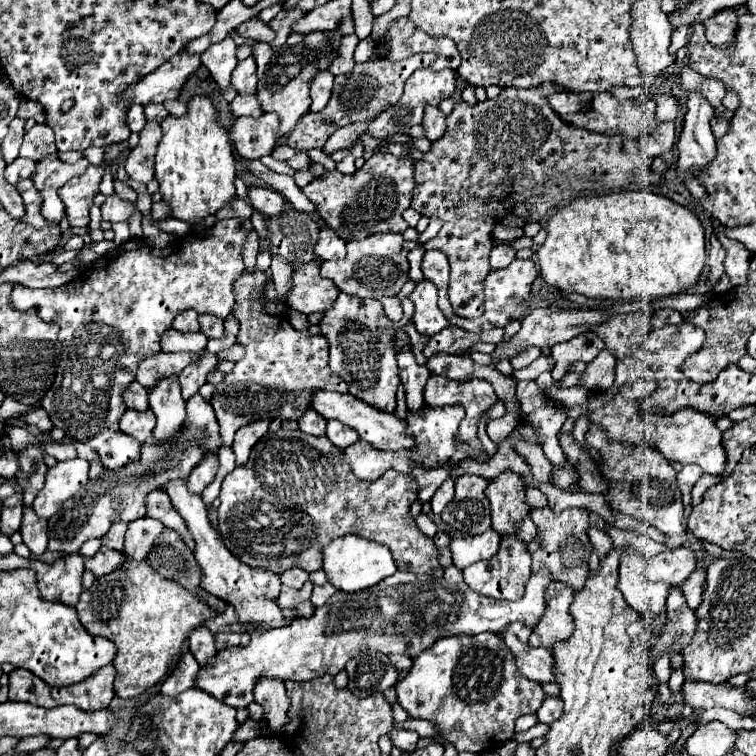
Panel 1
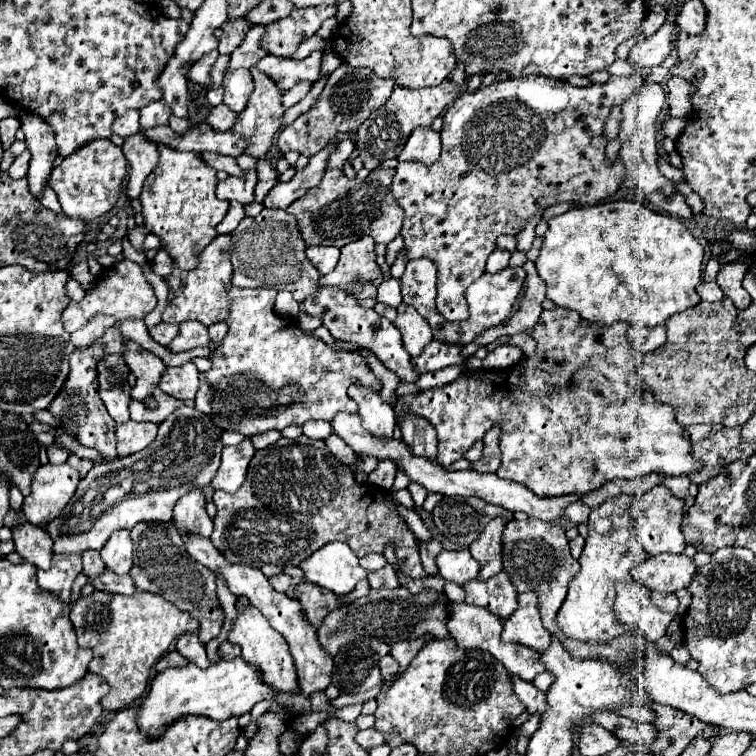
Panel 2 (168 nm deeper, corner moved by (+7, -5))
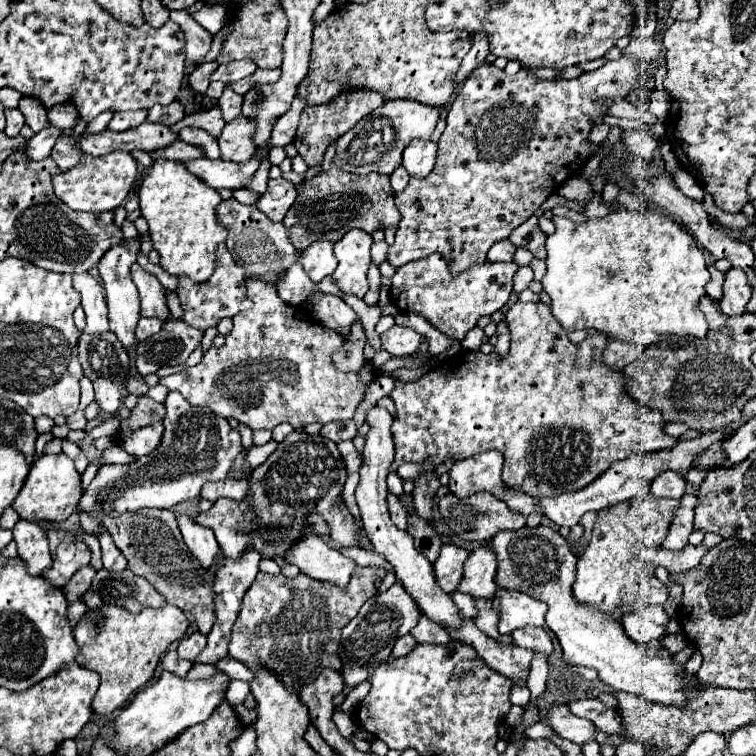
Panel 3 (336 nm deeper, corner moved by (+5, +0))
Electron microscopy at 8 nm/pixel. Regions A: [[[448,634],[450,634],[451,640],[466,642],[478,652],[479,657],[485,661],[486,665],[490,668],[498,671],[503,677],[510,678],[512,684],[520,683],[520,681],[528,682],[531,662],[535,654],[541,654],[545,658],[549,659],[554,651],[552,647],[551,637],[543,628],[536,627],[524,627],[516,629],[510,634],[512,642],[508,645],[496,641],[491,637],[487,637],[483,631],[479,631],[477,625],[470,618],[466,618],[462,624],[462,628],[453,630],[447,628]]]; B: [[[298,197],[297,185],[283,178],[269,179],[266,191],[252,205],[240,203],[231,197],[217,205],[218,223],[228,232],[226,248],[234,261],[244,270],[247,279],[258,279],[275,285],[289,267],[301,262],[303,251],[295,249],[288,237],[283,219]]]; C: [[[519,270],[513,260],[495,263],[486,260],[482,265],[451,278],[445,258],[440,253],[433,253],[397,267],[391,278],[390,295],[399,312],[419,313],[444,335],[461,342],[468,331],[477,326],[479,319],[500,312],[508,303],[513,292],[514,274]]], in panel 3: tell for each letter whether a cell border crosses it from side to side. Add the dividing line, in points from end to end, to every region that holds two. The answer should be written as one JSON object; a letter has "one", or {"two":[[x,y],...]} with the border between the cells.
{"A":{"two":[[509,645],[527,648],[535,653]]},"B":{"two":[[255,204],[271,220],[282,221]]},"C":"one"}

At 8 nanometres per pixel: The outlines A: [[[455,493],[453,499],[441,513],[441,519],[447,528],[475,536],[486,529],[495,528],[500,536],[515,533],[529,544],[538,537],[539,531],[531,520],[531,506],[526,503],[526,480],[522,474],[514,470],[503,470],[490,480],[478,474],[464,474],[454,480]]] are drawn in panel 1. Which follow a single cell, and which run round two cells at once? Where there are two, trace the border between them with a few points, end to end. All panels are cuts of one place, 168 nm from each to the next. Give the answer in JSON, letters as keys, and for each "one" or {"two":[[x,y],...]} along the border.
{"A":{"two":[[489,480],[485,493],[489,501],[491,527]]}}

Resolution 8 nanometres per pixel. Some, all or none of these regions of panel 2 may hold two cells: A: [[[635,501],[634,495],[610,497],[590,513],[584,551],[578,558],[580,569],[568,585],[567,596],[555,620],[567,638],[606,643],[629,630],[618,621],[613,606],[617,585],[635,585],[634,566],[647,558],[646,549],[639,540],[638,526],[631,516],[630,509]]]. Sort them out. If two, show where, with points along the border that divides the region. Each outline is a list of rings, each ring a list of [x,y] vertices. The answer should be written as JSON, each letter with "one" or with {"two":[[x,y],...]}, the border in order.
{"A":"one"}

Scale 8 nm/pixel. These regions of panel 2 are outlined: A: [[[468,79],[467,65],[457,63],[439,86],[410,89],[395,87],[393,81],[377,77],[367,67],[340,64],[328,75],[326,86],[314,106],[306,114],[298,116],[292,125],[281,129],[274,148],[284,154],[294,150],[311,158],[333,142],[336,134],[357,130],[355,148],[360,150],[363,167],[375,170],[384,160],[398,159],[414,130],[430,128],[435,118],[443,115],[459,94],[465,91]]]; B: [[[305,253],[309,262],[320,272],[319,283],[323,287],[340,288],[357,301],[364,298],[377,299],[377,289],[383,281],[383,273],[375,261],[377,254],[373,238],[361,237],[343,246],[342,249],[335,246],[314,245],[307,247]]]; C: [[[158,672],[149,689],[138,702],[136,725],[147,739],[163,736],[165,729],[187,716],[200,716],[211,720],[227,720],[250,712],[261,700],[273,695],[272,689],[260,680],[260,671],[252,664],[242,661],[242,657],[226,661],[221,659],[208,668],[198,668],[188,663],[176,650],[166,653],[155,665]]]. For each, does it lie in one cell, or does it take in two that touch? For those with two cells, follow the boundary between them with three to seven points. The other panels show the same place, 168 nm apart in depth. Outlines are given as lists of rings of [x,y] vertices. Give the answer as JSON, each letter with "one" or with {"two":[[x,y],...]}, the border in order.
{"A":{"two":[[394,86],[389,98],[379,108],[375,109],[357,129]]},"B":{"two":[[340,249],[336,265],[328,273],[321,275]]},"C":{"two":[[188,664],[168,666],[158,672]]}}

